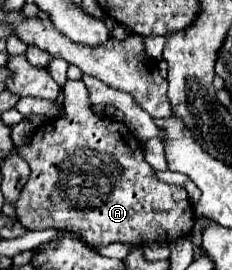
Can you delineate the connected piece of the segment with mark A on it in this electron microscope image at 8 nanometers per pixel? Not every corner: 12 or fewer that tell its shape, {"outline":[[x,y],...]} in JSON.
{"outline":[[66,81],[64,117],[16,149],[30,231],[92,247],[194,227],[122,121]]}

